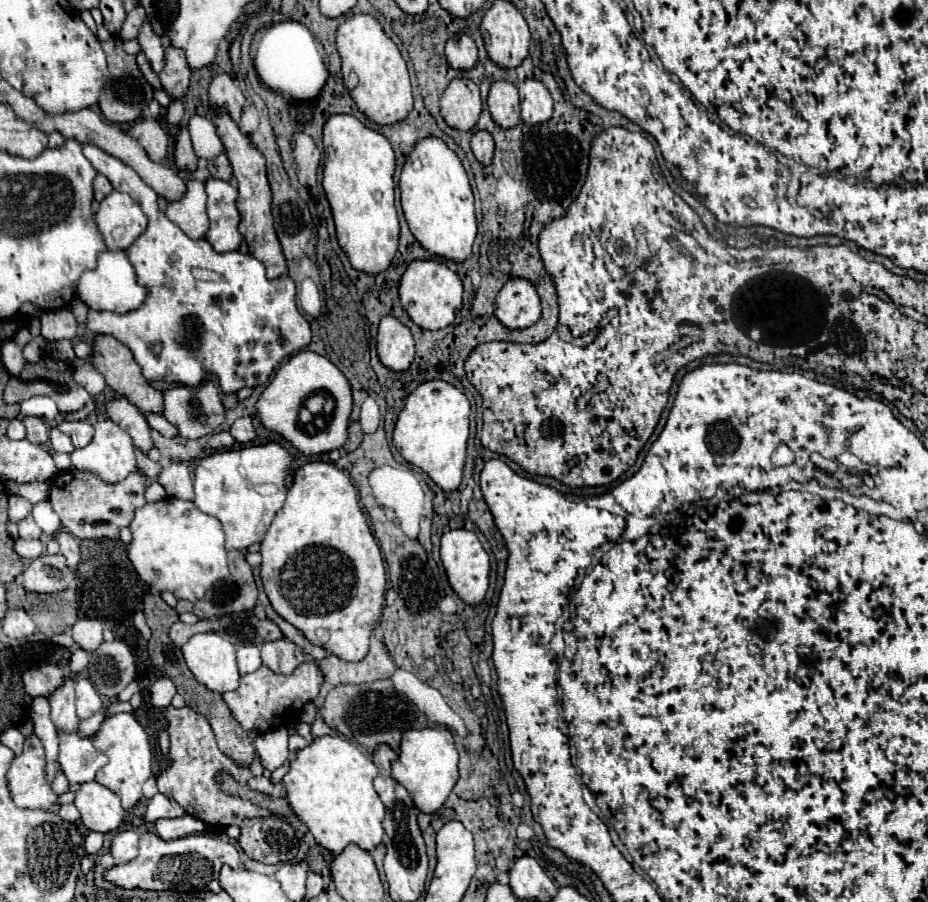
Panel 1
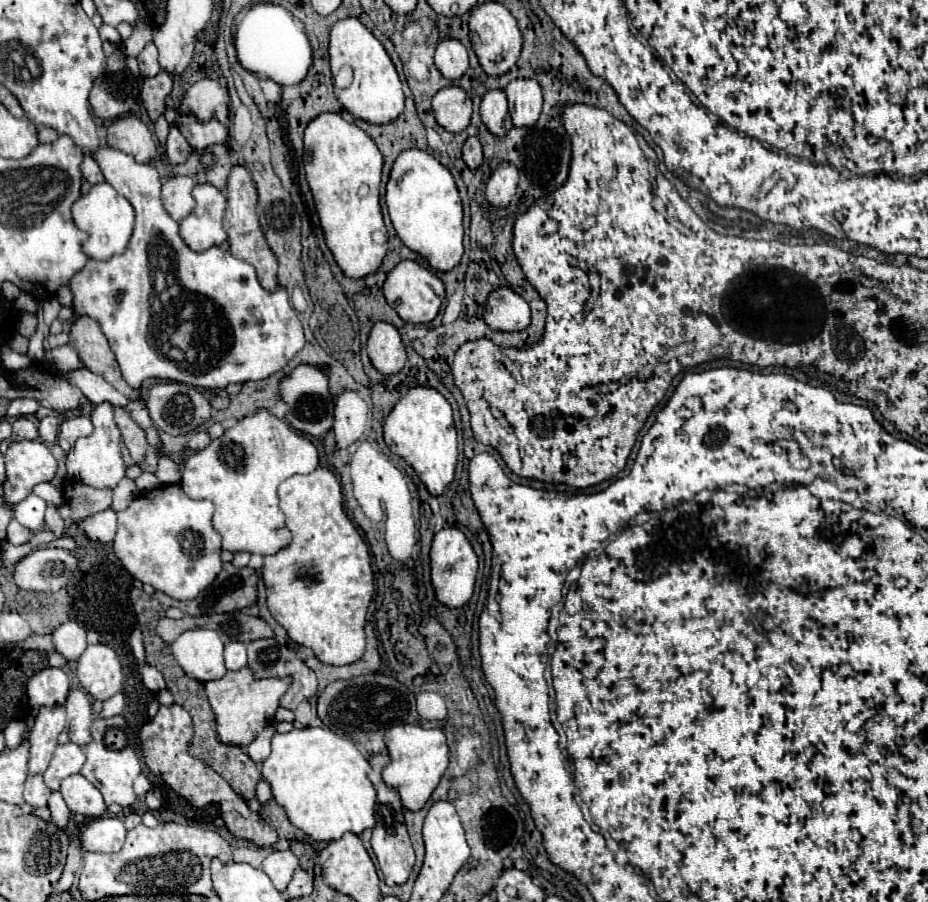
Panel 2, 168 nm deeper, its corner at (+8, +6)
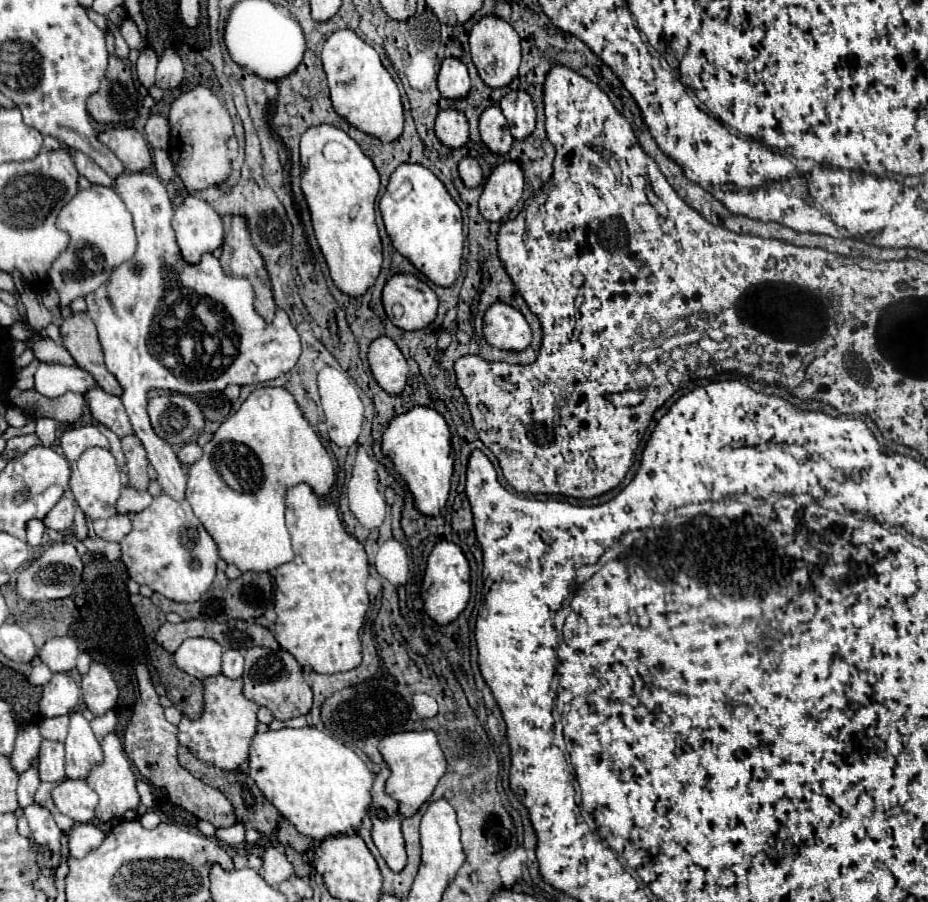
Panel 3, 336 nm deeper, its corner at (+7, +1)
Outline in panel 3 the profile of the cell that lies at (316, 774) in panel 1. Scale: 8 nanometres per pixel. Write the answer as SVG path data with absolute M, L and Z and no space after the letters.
M315 727L257 733L249 749L249 775L295 829L315 841L357 833L371 805L373 773L341 741Z

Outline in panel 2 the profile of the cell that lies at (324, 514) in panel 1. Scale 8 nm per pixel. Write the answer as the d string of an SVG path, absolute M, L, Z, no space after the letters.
M318 468L312 474L298 474L278 486L280 510L286 516L286 526L292 532L292 544L274 556L264 556L262 580L266 584L268 610L274 620L288 632L298 646L310 648L314 656L330 666L358 662L364 654L364 624L366 610L374 594L374 572L368 546L358 528L342 508L342 490L336 476L328 468Z

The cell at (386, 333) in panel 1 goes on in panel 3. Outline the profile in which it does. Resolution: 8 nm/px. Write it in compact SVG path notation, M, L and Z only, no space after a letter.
M381 335L377 337L367 353L369 367L373 371L375 381L387 391L387 393L401 393L407 381L407 361L393 339Z

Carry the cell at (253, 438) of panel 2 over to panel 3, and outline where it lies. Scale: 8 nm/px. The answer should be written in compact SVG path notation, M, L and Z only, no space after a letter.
M263 387L263 389L255 389L247 401L241 405L241 409L231 415L213 435L213 439L203 447L203 457L199 461L195 461L191 467L189 467L189 483L187 483L187 501L191 503L193 507L193 513L199 517L199 521L203 523L203 527L209 531L209 535L215 539L217 547L219 547L219 557L231 565L237 565L241 571L273 571L275 567L283 565L283 563L289 563L293 561L293 547L291 547L291 539L289 539L289 533L287 533L287 525L285 525L285 505L283 505L283 493L287 487L291 485L297 485L297 483L309 483L315 493L319 495L327 495L331 491L331 485L335 481L336 467L334 461L331 461L329 457L330 453L327 453L327 449L321 445L319 441L319 435L315 433L315 429L303 419L293 395L289 391L285 391L283 387Z

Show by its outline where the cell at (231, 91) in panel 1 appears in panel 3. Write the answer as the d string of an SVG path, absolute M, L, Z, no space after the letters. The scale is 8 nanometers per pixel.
M197 85L195 89L177 97L171 105L169 127L171 161L189 193L207 189L209 185L219 185L227 179L227 175L231 173L227 157L227 139L233 135L233 123L225 105L211 89Z

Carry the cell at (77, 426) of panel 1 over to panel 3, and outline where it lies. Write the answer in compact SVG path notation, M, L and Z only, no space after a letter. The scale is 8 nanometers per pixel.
M81 425L67 429L61 437L61 449L69 461L75 461L87 447L107 447L107 437L97 429L97 425Z

